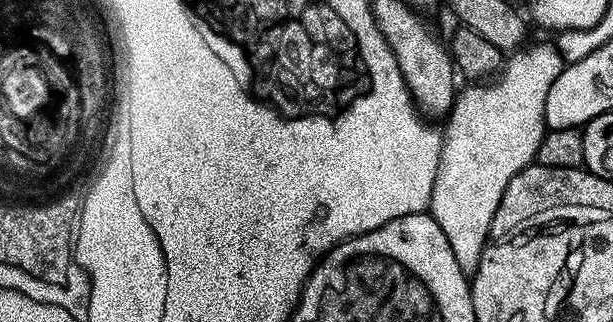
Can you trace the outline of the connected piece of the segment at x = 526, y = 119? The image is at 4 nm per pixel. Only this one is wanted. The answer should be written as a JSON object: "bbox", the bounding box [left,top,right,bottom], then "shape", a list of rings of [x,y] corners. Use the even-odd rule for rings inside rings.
{"bbox":[429,44,564,274],"shape":[[[539,44],[513,52],[503,64],[496,77],[488,82],[473,82],[456,93],[453,106],[444,121],[443,139],[441,141],[441,157],[435,174],[435,186],[431,190],[429,215],[439,222],[439,230],[447,234],[447,242],[451,242],[451,254],[455,254],[455,262],[466,274],[476,272],[479,258],[483,254],[483,246],[489,239],[489,227],[495,218],[495,210],[499,210],[499,202],[503,198],[503,190],[507,190],[507,182],[511,182],[515,171],[513,165],[513,132],[533,132],[539,128],[539,114],[544,113],[547,106],[547,90],[559,78],[564,60],[560,51],[553,45]]]}

